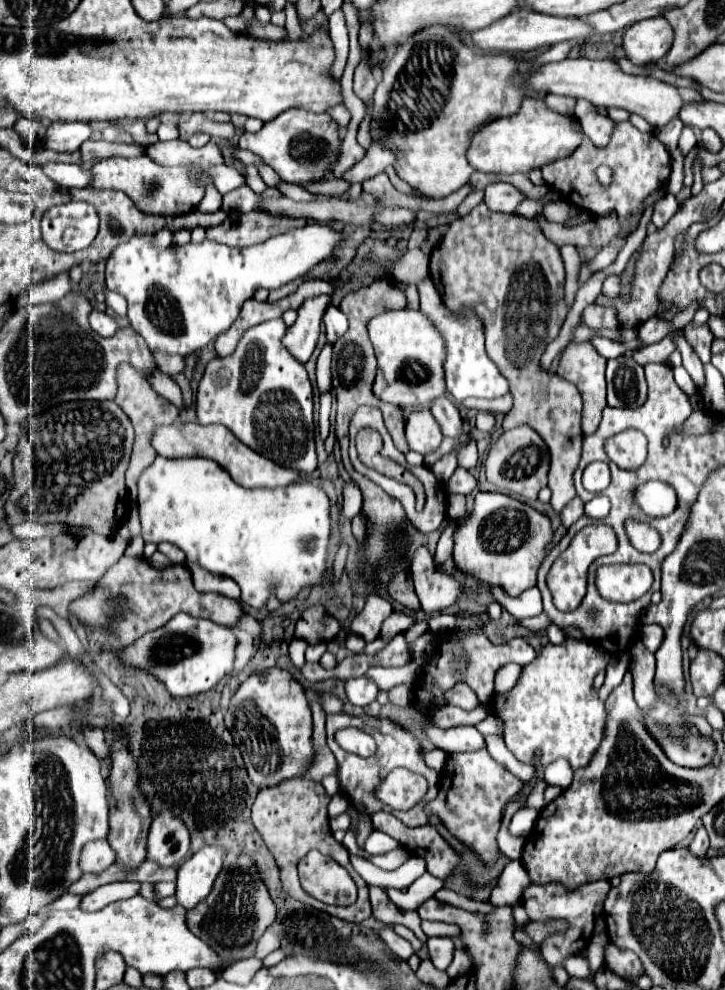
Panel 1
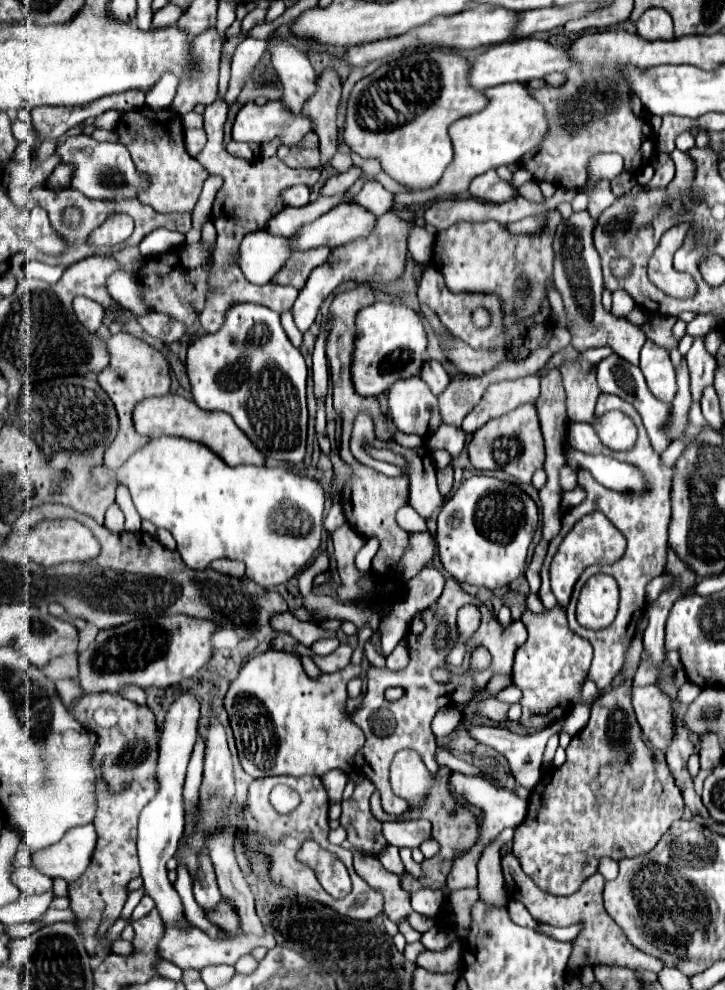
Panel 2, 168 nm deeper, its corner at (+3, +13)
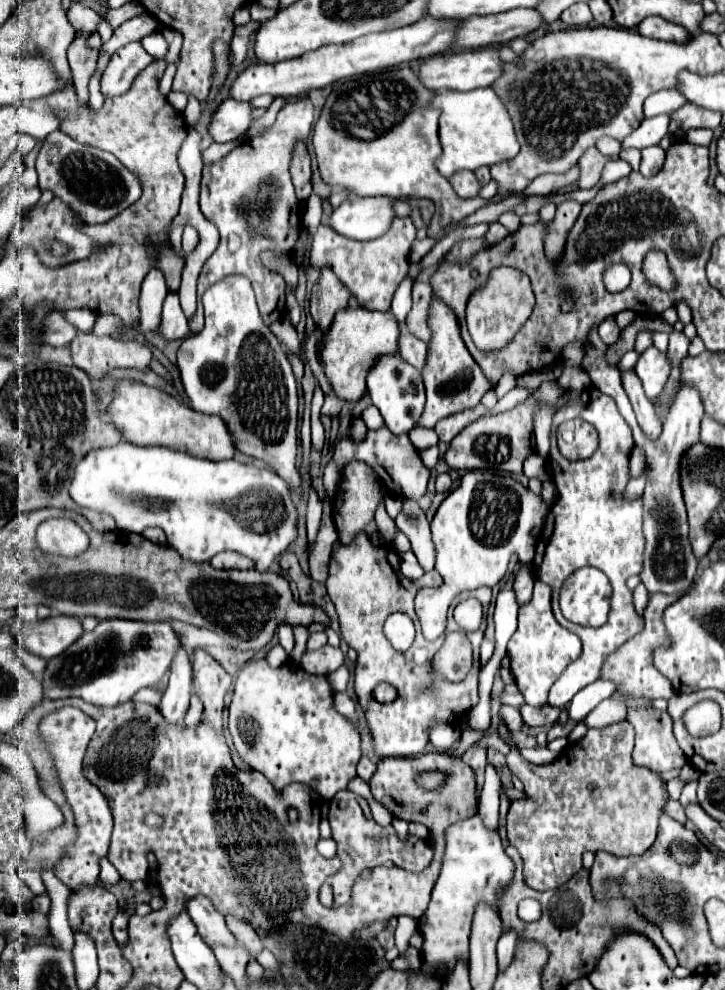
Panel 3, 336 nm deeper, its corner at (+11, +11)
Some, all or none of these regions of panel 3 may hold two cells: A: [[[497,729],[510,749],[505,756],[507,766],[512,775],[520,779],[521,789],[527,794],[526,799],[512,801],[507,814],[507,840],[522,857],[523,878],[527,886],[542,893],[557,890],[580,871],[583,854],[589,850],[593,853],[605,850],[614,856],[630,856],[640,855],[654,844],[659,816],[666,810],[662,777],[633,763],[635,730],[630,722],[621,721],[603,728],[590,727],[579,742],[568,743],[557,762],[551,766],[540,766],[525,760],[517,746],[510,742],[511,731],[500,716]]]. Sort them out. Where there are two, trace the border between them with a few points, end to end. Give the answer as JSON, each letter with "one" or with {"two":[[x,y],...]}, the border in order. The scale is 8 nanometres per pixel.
{"A":"one"}

